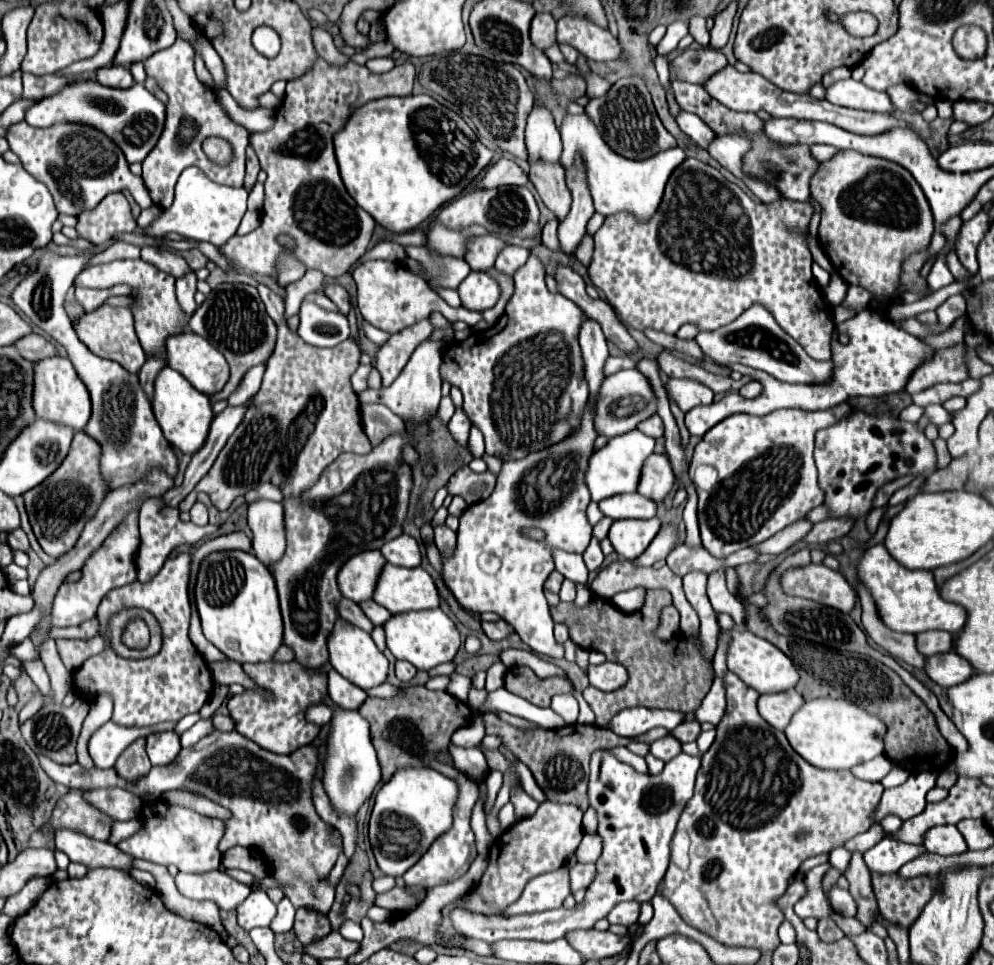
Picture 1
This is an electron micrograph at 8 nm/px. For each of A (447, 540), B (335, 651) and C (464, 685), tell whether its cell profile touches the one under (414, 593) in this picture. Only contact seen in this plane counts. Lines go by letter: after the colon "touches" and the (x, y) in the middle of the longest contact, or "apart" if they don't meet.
A: apart
B: apart
C: apart

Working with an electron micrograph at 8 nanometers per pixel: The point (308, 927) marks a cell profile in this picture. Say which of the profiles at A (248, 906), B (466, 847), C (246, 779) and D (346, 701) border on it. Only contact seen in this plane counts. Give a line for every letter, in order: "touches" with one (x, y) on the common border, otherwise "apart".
A: apart
B: apart
C: touches (312, 907)
D: apart

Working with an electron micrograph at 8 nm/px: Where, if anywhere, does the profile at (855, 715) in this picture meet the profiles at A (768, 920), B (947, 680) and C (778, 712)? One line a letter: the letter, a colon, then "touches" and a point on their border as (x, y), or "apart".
A: touches (808, 761)
B: apart
C: touches (793, 715)

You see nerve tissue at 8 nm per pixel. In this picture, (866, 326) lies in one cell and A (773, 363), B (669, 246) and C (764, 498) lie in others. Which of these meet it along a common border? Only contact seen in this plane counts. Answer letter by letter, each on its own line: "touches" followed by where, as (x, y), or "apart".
A: touches (786, 381)
B: touches (831, 348)
C: touches (772, 411)

